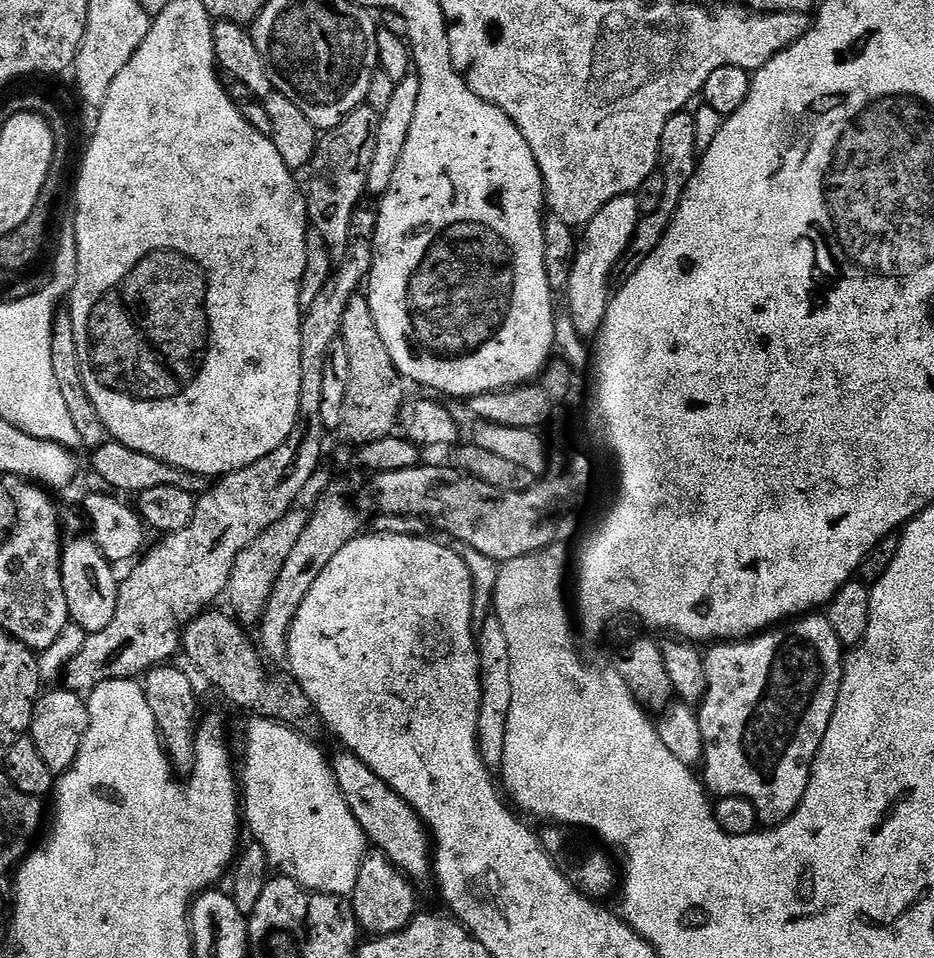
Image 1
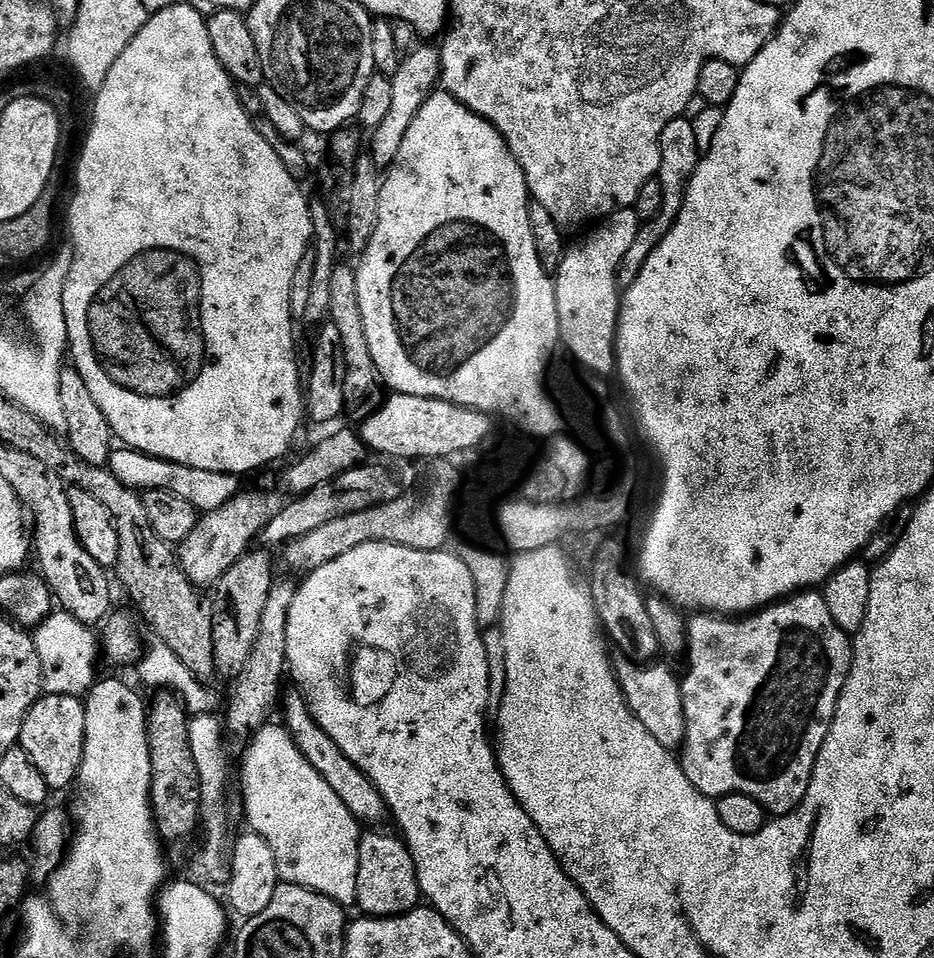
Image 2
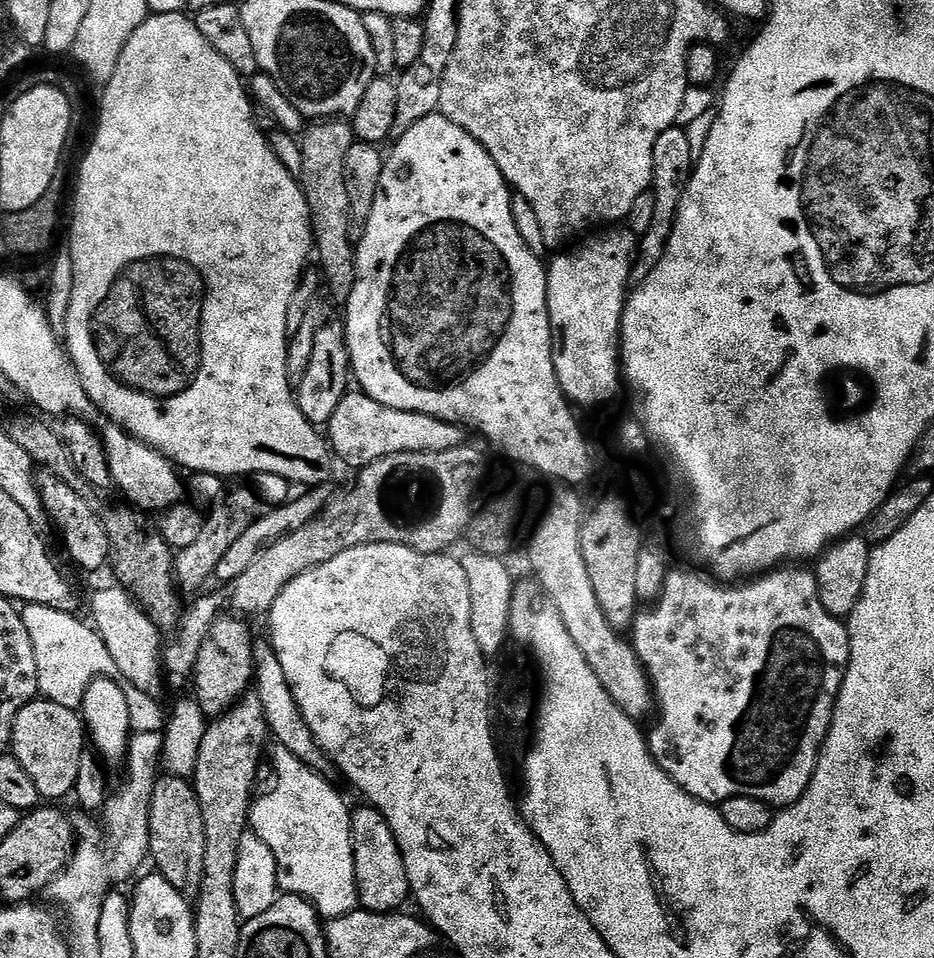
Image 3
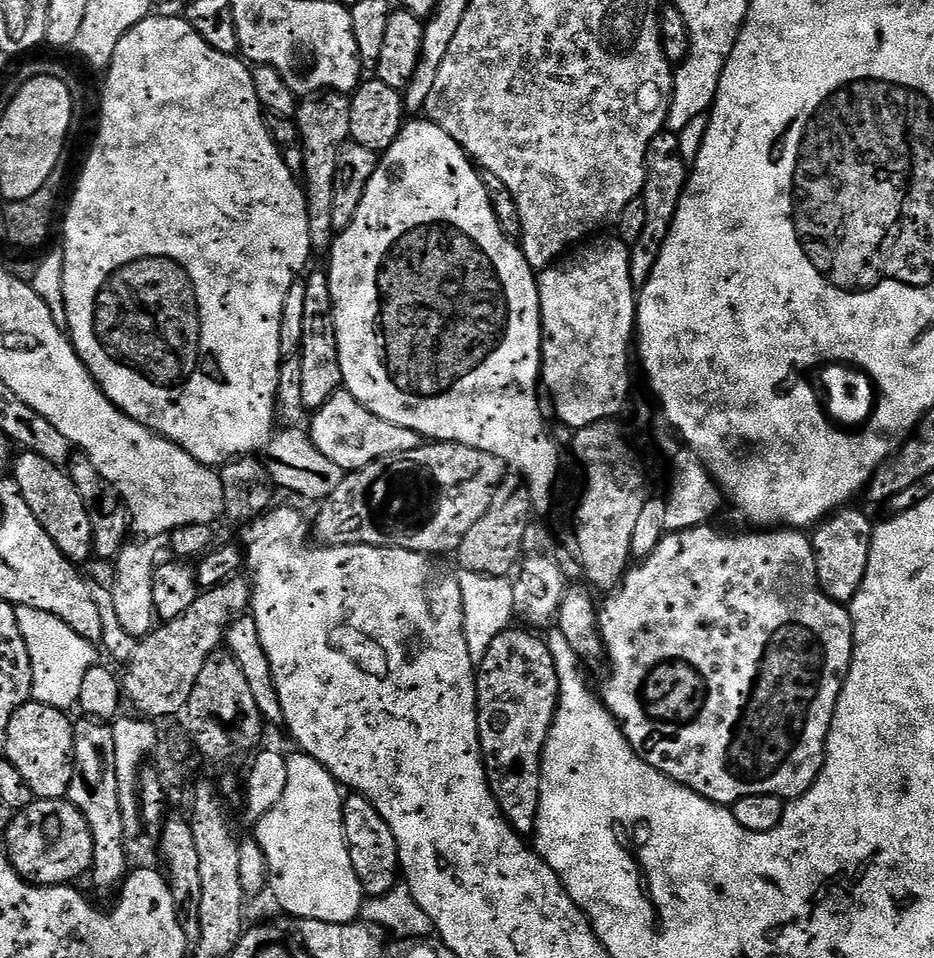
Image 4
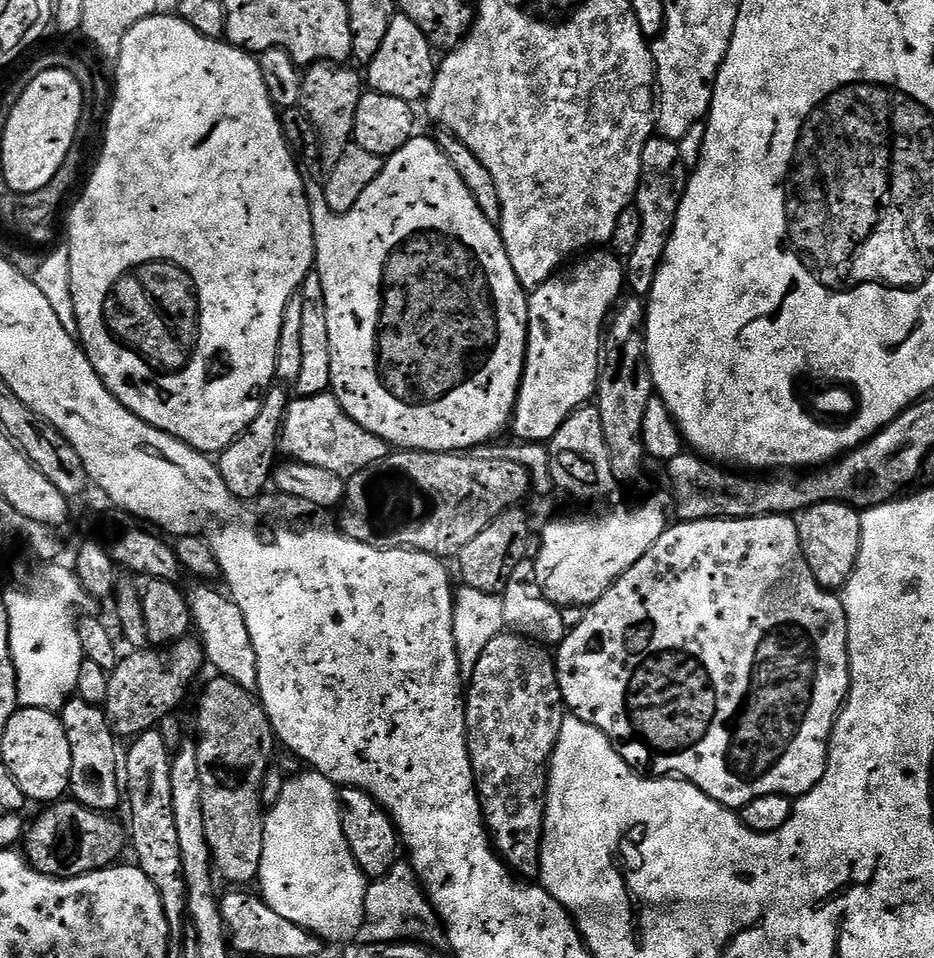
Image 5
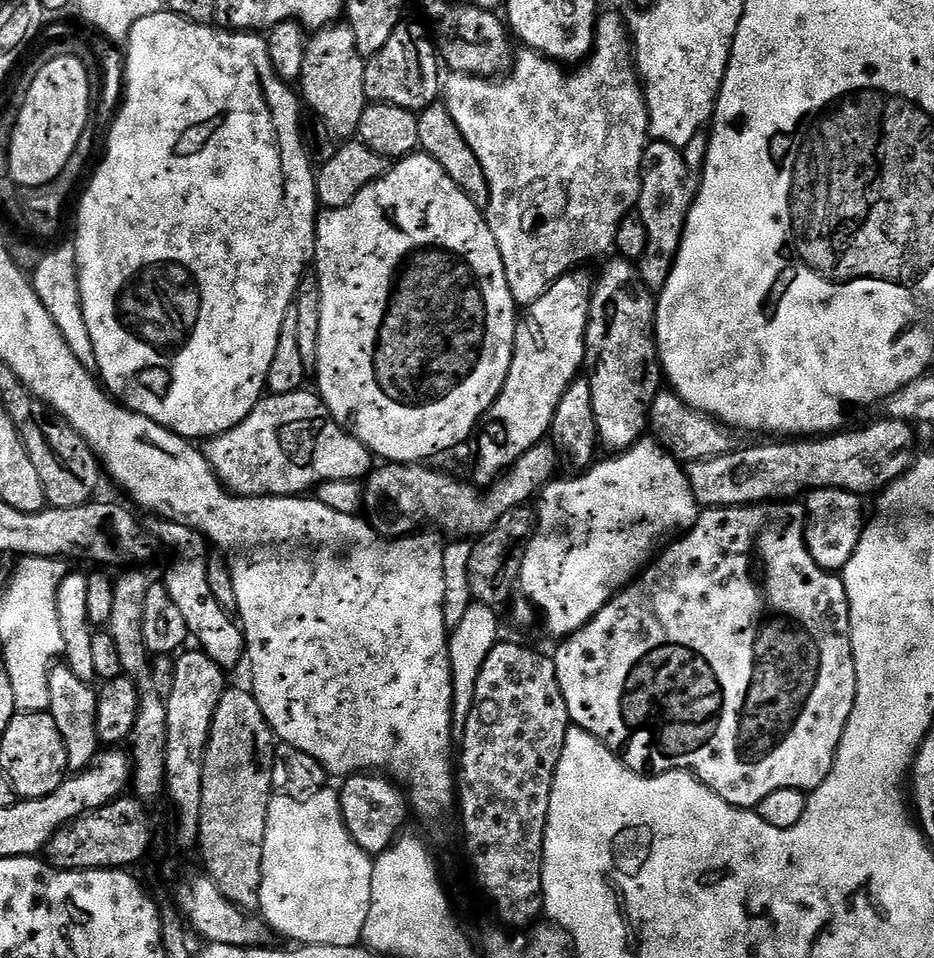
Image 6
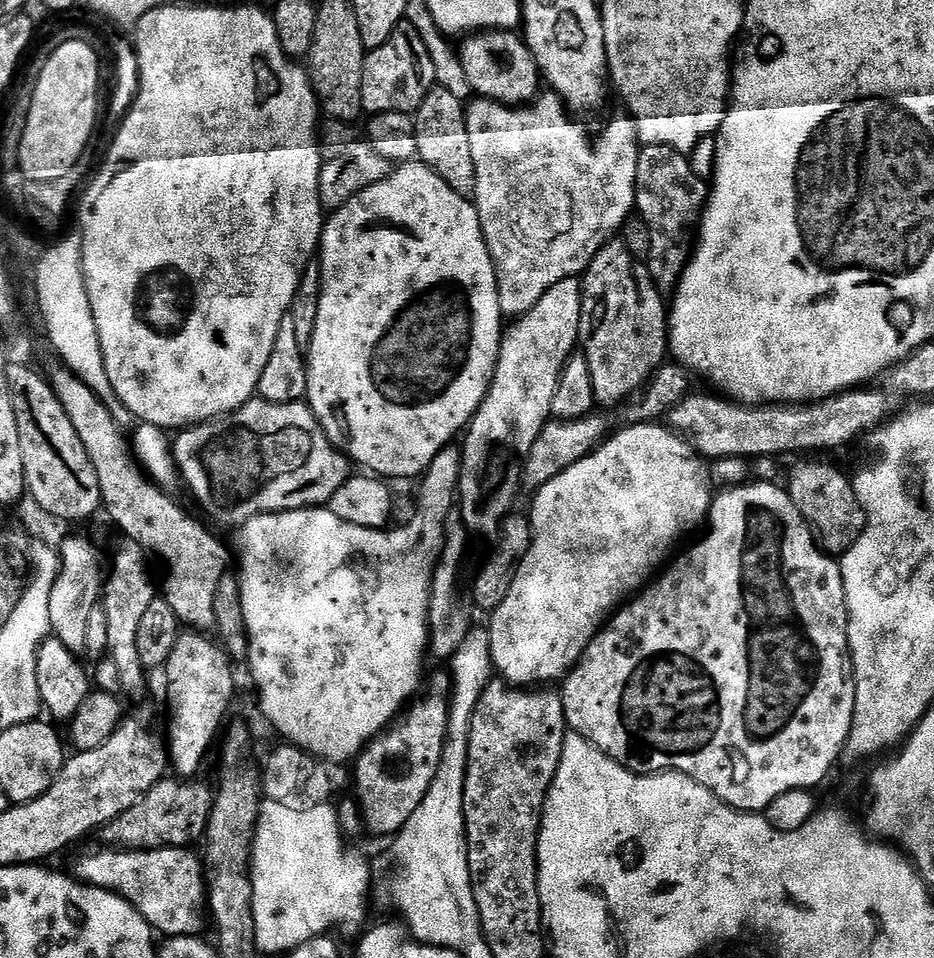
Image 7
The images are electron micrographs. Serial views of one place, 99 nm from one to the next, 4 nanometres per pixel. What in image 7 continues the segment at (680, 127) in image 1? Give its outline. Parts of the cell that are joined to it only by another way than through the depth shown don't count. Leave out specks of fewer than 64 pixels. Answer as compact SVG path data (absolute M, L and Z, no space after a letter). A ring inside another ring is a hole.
M645 144L638 158L635 211L650 226L648 273L661 294L675 293L692 261L698 239L698 225L708 207L709 181L698 178L685 153L670 146Z

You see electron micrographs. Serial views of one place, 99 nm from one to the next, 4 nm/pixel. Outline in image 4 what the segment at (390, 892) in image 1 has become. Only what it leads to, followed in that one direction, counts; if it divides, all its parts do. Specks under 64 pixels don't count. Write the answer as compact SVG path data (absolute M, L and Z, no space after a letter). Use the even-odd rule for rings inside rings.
M352 794L349 797L344 800L344 837L350 850L350 862L354 862L354 874L358 874L365 897L384 896L394 891L402 876L398 842L394 842L394 834L390 826L386 826L382 814L374 810L365 796Z

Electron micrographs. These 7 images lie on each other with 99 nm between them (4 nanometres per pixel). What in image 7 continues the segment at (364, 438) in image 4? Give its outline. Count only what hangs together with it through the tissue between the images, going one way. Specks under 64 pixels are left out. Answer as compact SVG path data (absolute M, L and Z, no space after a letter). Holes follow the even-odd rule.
M253 398L236 412L191 425L177 436L180 437L174 440L174 455L183 487L188 487L193 498L220 524L239 526L267 512L289 512L327 505L350 475L348 457L334 447L312 409L304 402L275 404Z

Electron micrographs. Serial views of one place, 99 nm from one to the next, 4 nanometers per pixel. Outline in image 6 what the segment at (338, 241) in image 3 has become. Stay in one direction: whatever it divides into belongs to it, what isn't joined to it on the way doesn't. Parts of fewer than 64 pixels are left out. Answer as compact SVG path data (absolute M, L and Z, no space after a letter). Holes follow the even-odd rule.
M346 22L321 28L306 46L306 59L302 61L298 92L307 111L309 108L316 115L313 117L326 125L337 141L344 142L356 136L358 122L362 122L362 114L370 103L366 98L365 63L366 57L358 54L358 46L354 42L354 30L350 30Z

